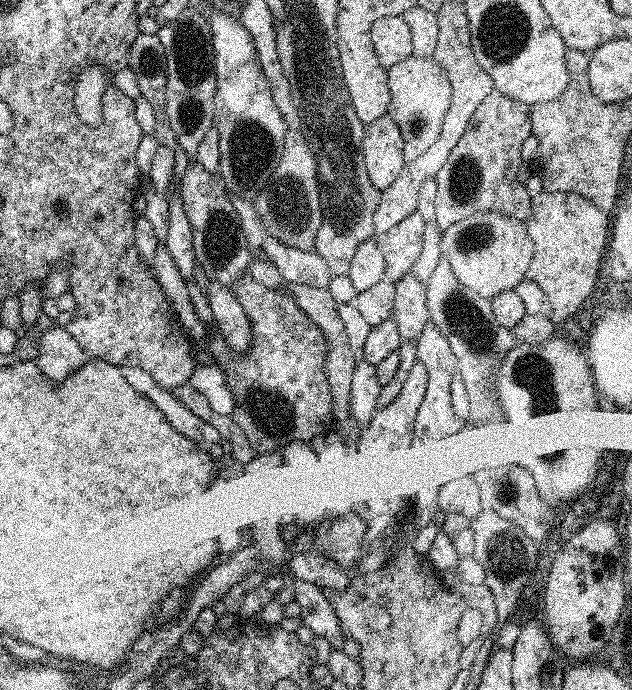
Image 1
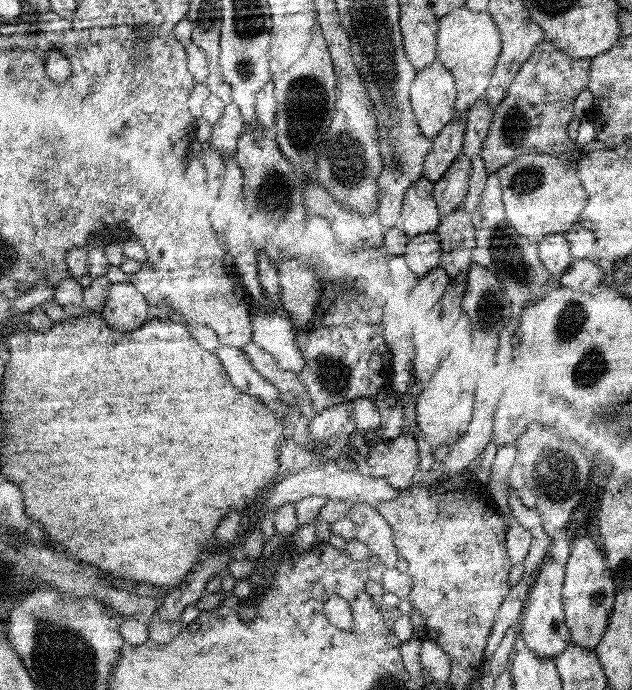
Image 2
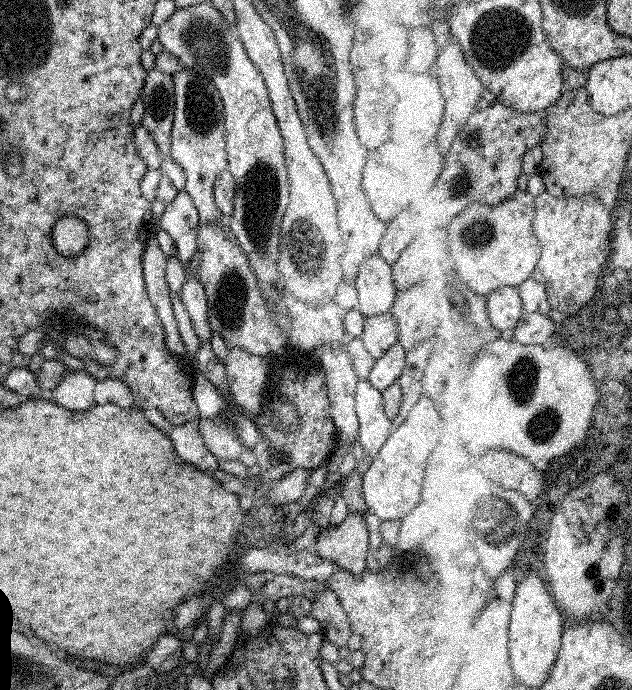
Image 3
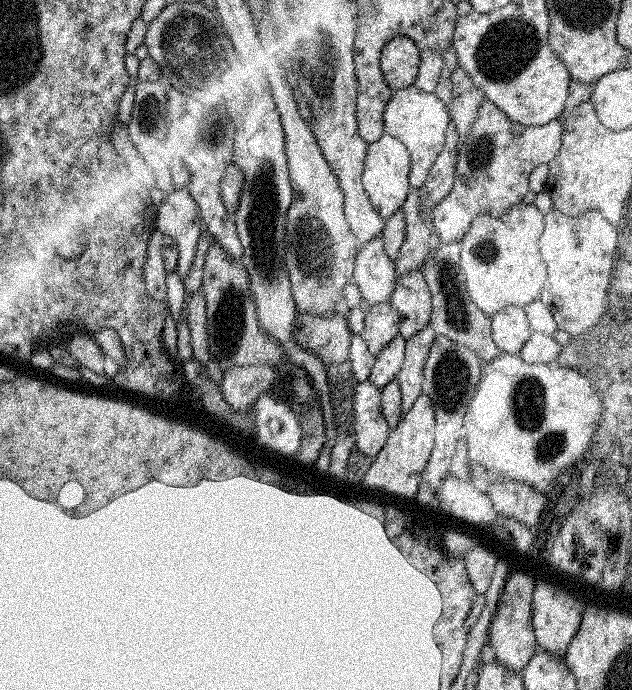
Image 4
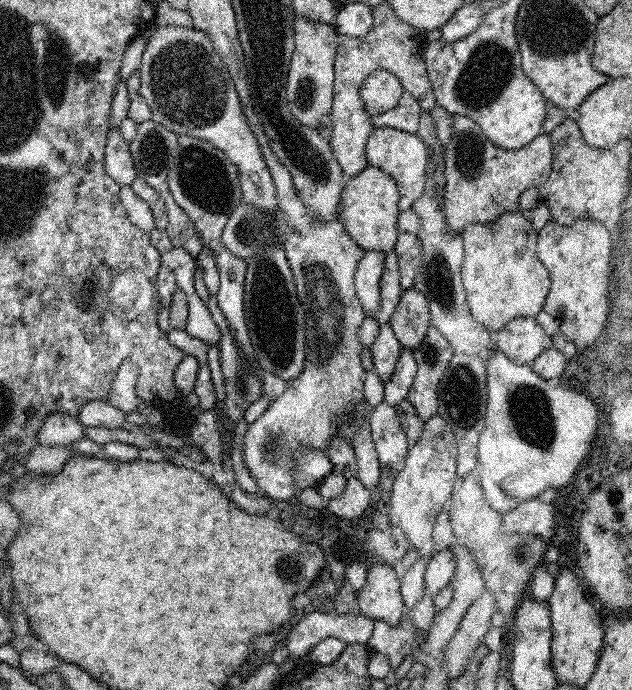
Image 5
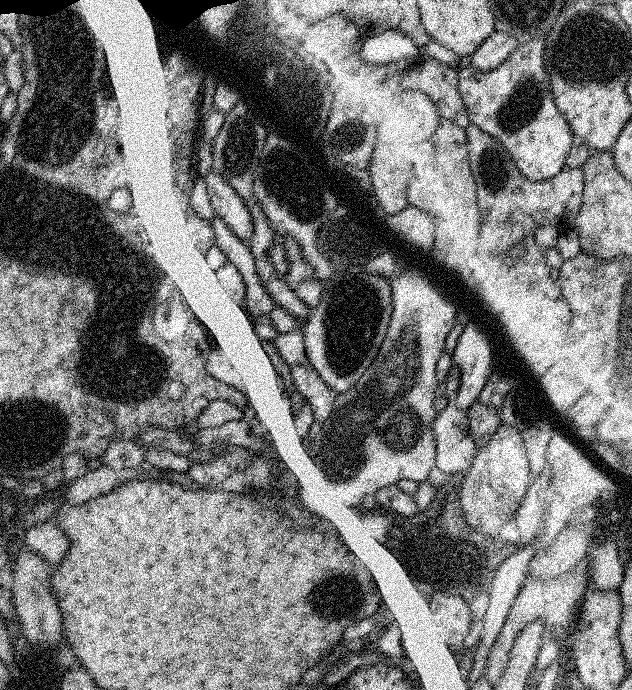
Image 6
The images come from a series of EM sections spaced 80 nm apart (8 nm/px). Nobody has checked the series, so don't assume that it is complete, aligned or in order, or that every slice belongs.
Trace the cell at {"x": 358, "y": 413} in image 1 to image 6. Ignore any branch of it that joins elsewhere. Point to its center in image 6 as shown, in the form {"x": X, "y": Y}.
{"x": 455, "y": 451}

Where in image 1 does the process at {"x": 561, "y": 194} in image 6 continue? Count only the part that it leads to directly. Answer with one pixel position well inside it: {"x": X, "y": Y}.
{"x": 481, "y": 173}

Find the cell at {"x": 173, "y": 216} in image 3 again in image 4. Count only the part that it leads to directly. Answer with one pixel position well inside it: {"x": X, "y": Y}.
{"x": 179, "y": 218}

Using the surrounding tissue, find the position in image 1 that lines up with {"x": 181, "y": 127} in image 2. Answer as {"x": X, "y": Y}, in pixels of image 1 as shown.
{"x": 129, "y": 183}

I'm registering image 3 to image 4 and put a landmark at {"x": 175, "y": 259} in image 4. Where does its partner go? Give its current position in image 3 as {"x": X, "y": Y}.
{"x": 177, "y": 260}

